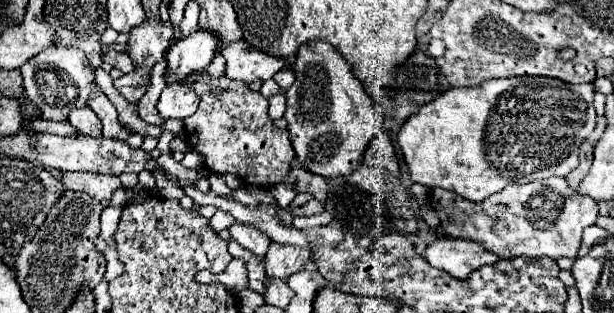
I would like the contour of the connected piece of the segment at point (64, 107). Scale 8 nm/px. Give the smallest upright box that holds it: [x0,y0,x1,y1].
[20,45,94,123]

